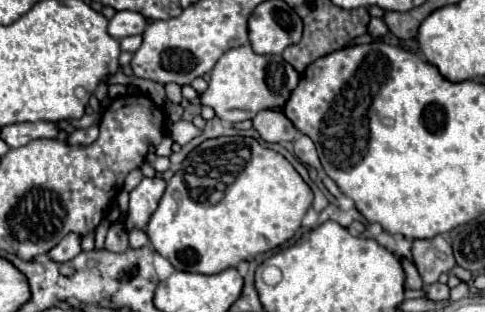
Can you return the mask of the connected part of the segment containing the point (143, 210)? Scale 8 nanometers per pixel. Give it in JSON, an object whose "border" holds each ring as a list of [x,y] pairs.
{"border":[[[160,176],[142,178],[142,182],[130,192],[130,214],[126,220],[126,230],[140,228],[144,230],[152,212],[158,208],[158,202],[166,190],[166,182]]]}

